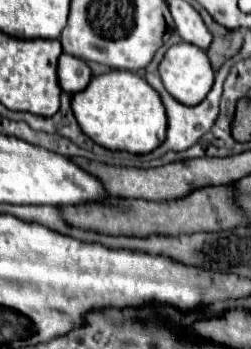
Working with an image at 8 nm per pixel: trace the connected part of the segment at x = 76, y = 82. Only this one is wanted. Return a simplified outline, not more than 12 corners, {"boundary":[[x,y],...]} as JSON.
{"boundary":[[61,55],[59,87],[73,95],[91,81],[85,61]]}

